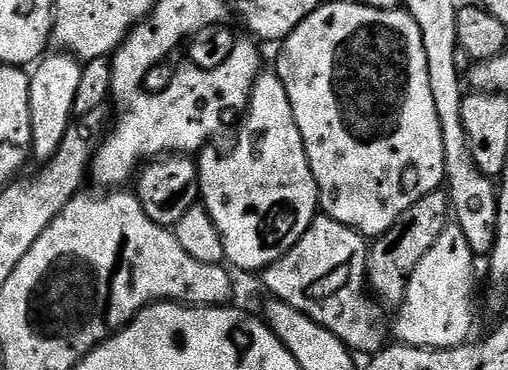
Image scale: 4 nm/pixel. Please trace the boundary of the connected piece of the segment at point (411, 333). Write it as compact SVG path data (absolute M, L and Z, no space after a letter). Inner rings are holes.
M455 224L445 225L442 236L438 236L434 248L418 260L418 268L408 277L406 296L399 303L400 315L394 322L394 334L405 346L430 348L431 350L445 350L455 346L465 345L473 337L472 329L476 326L476 262L478 255L472 251L462 228Z

